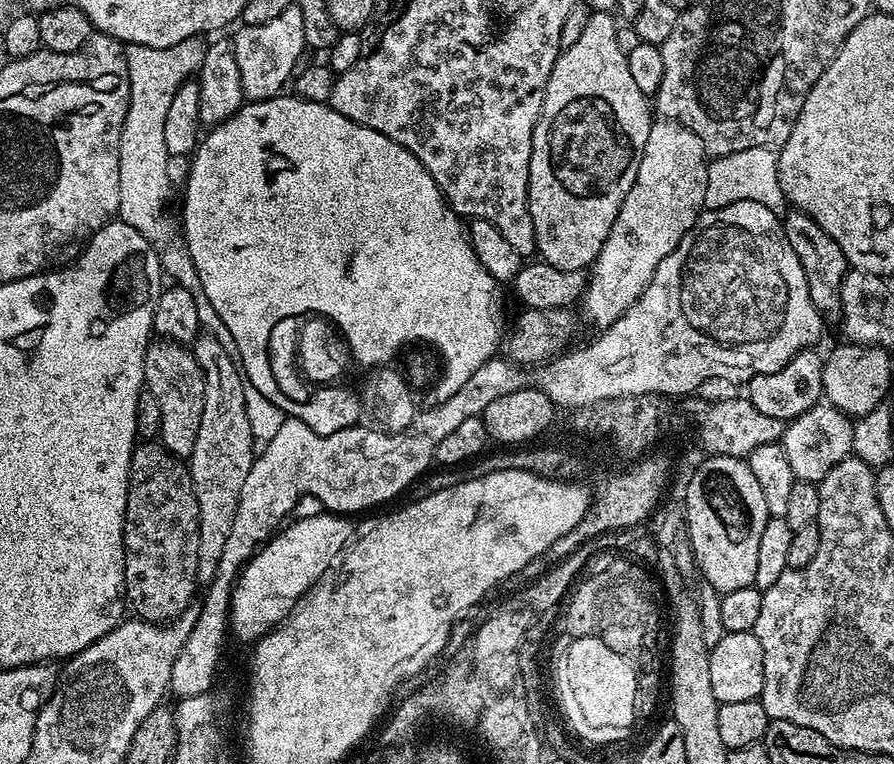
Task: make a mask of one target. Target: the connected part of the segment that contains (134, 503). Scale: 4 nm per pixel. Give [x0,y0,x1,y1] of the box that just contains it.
[124,442,198,624]

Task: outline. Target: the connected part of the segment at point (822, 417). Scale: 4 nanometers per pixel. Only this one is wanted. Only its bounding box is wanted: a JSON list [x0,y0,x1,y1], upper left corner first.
[782,403,854,482]

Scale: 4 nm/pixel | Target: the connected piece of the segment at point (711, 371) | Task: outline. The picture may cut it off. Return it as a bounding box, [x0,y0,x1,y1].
[538,201,822,410]

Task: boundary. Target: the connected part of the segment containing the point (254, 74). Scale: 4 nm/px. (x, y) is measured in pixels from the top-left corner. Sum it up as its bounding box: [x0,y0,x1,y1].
[231,2,306,101]

